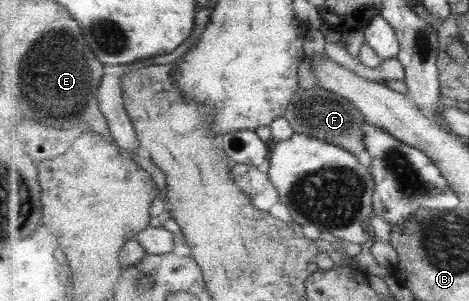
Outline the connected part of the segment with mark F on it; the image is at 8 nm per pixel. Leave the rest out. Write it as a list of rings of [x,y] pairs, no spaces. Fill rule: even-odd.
[[[318,85],[314,89],[298,89],[296,95],[292,97],[289,109],[290,111],[285,117],[296,133],[335,143],[335,145],[354,153],[361,162],[367,163],[369,160],[362,132],[366,119],[362,111],[350,99]]]

